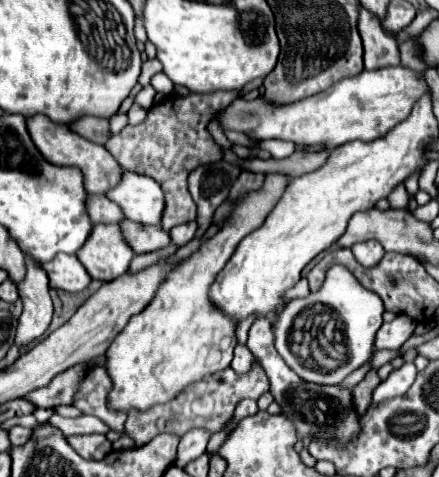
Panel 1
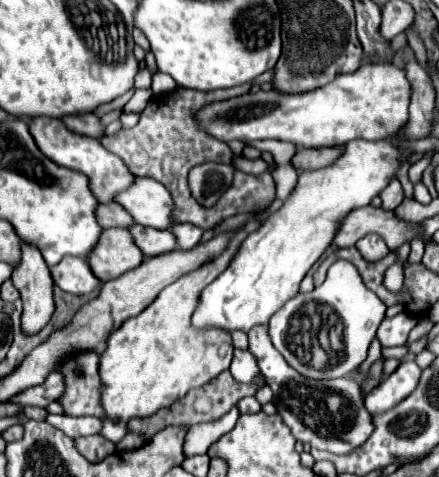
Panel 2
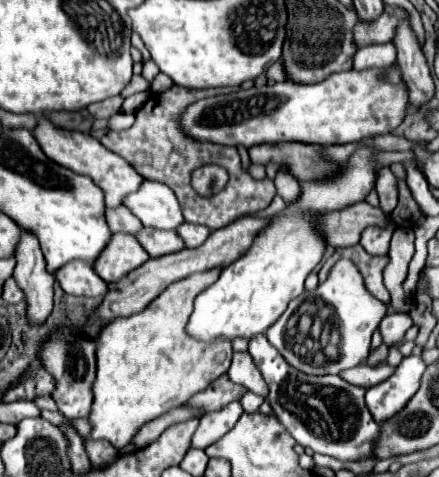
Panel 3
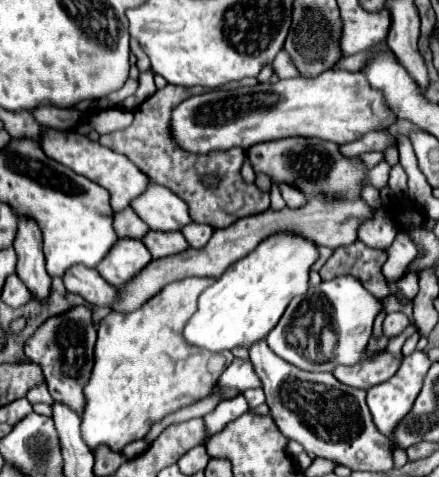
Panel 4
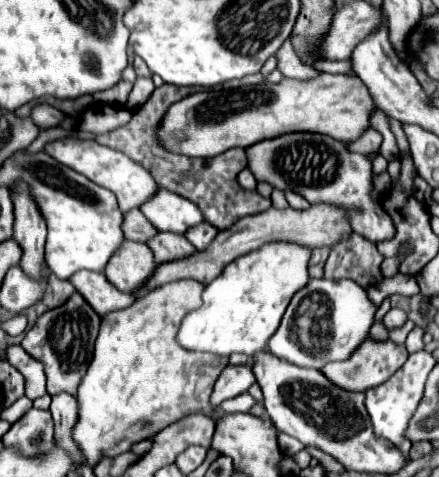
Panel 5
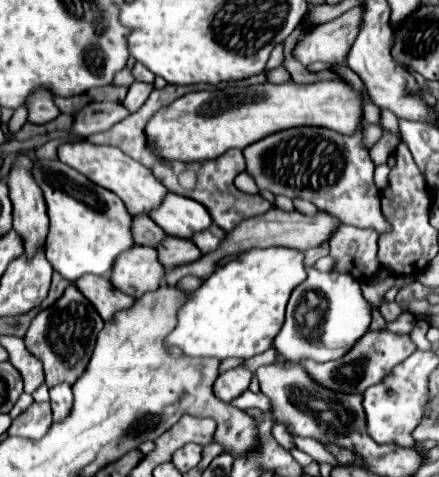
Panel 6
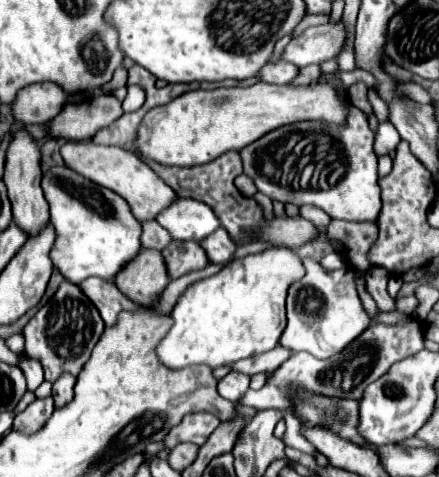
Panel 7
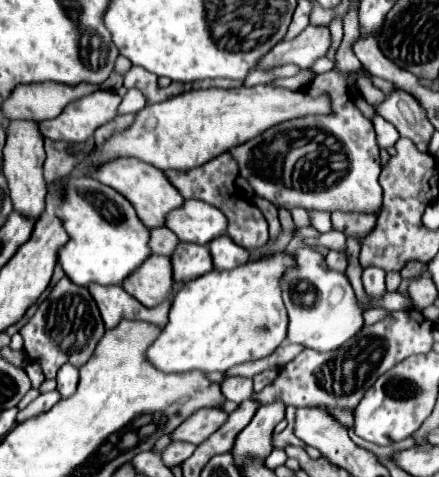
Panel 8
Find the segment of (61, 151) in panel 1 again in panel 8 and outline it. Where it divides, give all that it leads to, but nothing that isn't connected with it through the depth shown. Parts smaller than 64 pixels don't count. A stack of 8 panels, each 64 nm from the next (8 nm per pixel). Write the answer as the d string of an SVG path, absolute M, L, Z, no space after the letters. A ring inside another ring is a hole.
M116 160L114 164L106 164L104 168L100 168L100 172L96 172L96 176L92 176L92 178L100 180L106 186L112 186L114 190L120 190L122 196L126 196L132 202L140 220L148 228L166 226L166 216L184 204L182 194L170 184L168 176L164 172L152 168L152 164L144 164L140 160Z

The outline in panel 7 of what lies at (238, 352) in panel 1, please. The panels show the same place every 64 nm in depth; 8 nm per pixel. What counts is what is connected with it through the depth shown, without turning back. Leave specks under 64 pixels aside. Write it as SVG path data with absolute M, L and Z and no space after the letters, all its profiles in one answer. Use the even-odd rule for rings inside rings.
M230 372L218 382L220 396L224 396L230 402L238 402L248 388L250 388L250 376L240 372Z

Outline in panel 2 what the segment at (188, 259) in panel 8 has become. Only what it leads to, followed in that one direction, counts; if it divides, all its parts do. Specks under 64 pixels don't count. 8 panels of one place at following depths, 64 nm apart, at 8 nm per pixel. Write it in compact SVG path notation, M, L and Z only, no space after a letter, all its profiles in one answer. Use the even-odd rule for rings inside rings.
M140 224L132 226L132 238L136 240L136 246L146 254L146 256L160 256L166 252L172 252L178 248L176 236L170 230L156 230L156 228L144 228Z

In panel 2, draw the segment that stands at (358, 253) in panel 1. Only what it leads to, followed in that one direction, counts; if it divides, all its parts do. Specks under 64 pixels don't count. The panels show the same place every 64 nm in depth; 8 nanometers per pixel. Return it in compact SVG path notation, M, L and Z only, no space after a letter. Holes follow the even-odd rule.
M366 234L358 244L356 244L356 248L360 248L360 252L362 252L362 256L366 258L366 260L380 260L380 258L384 258L390 250L388 250L388 246L386 246L386 242L382 240L382 236L378 236L378 234Z

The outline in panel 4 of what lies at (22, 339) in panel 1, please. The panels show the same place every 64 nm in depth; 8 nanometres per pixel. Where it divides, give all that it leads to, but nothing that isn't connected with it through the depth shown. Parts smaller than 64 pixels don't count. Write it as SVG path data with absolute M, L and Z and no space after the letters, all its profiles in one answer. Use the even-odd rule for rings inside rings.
M18 216L18 230L14 238L14 248L18 254L16 274L34 292L36 298L44 300L50 292L50 276L46 272L44 252L42 252L42 230L38 222L30 216Z

